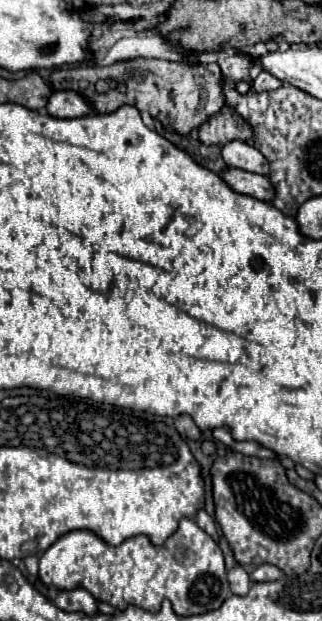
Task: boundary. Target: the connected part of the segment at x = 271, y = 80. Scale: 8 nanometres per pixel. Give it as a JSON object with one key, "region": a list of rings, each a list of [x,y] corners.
{"region":[[[261,71],[261,75],[255,79],[255,91],[271,91],[271,89],[277,89],[277,87],[281,87],[283,83],[277,79],[277,77],[273,77],[271,73],[267,73],[267,71]]]}

